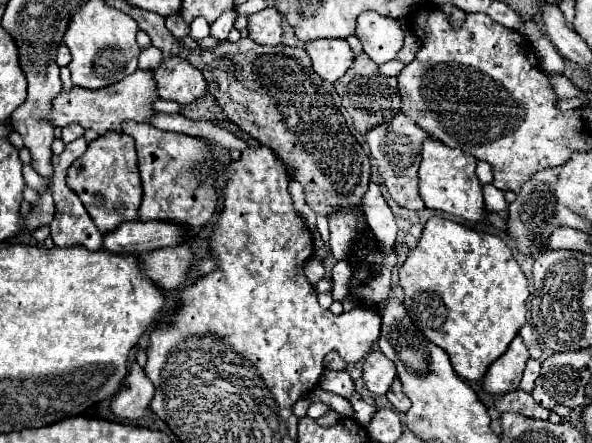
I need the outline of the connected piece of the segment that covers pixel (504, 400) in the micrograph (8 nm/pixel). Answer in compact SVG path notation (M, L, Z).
M515 390L515 392L501 396L495 402L495 408L499 412L517 412L517 414L523 414L529 418L549 418L549 410L543 408L541 404L537 404L533 400L533 396L525 394L523 390Z

